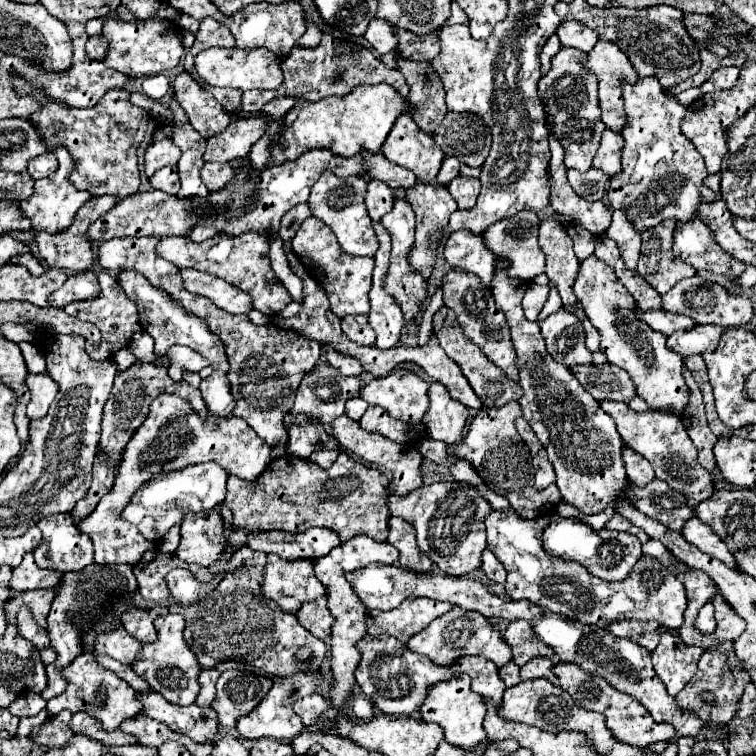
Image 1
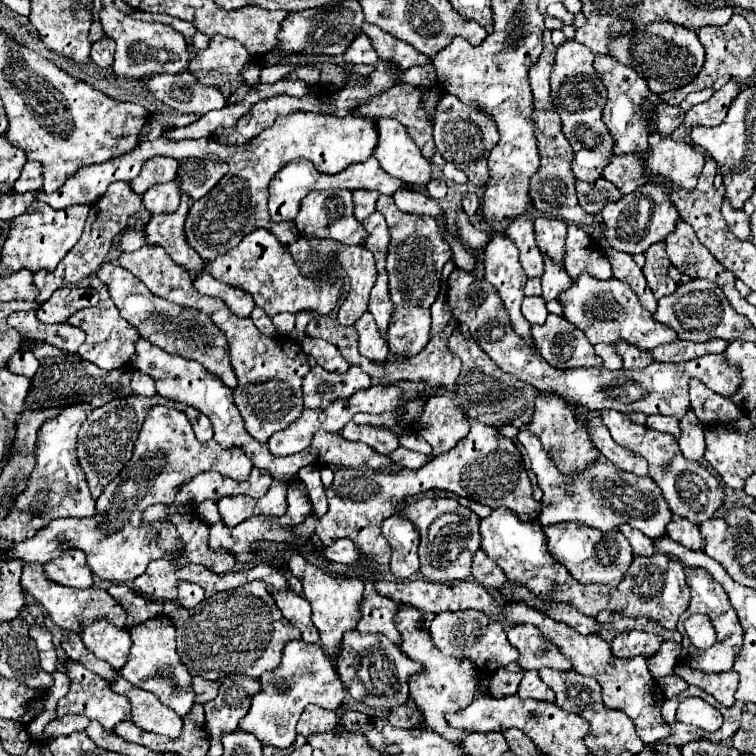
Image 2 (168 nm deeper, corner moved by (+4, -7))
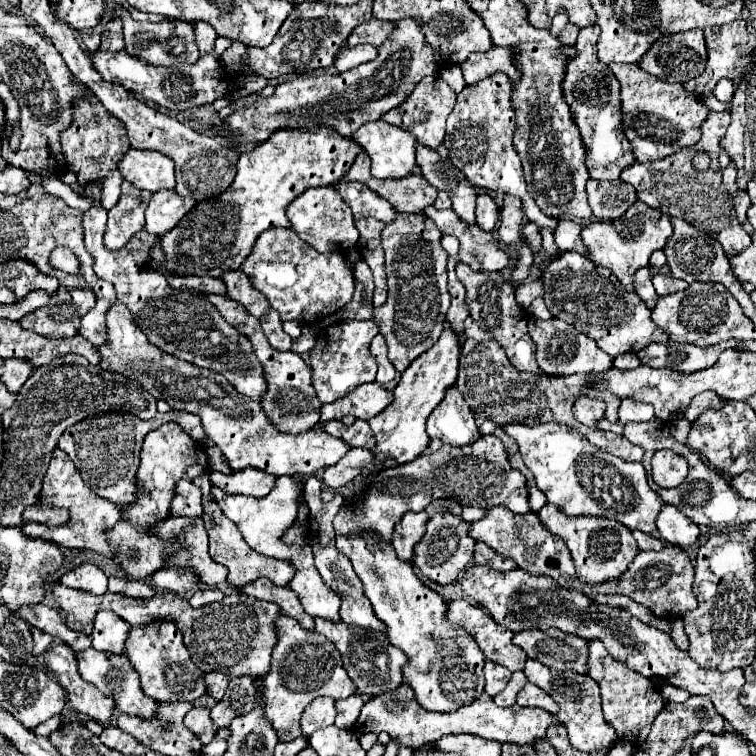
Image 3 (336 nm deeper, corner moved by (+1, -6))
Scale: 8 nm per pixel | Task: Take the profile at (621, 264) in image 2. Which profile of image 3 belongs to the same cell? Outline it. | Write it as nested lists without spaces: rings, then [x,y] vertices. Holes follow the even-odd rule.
[[[643,267],[643,269],[639,269],[637,273],[635,273],[635,293],[645,301],[645,305],[649,307],[649,309],[653,309],[655,307],[655,303],[657,303],[657,293],[655,293],[655,289],[653,289],[653,283],[651,283],[651,271],[647,269],[647,267]]]

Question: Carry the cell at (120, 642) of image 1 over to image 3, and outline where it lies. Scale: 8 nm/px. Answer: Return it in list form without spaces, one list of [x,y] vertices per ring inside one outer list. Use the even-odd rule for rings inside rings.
[[[99,611],[91,633],[91,645],[97,651],[111,651],[123,655],[127,633],[129,625],[121,617],[117,617],[113,611]]]

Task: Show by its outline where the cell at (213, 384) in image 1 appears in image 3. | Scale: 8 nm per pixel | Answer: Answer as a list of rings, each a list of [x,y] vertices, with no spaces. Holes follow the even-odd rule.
[[[115,301],[109,307],[109,313],[105,315],[105,325],[107,325],[107,343],[101,347],[101,367],[105,371],[119,371],[125,377],[133,377],[135,381],[141,381],[141,387],[147,393],[151,393],[155,399],[167,401],[173,409],[199,415],[205,427],[205,435],[217,443],[227,463],[235,471],[253,467],[271,473],[275,477],[297,475],[297,473],[311,475],[323,467],[335,465],[349,451],[349,445],[315,427],[297,435],[281,433],[265,417],[259,399],[251,399],[237,393],[235,387],[229,385],[229,381],[225,381],[225,377],[221,377],[219,373],[195,367],[167,353],[155,361],[157,347],[135,325],[133,315],[119,301]]]

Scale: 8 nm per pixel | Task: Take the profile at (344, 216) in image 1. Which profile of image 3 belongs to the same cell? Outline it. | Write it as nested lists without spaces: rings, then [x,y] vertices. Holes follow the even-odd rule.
[[[331,185],[329,187],[311,187],[305,193],[301,193],[299,197],[295,197],[289,203],[287,217],[291,221],[293,231],[305,243],[309,243],[315,251],[321,251],[321,253],[331,251],[331,249],[339,249],[339,251],[351,249],[351,247],[355,247],[355,243],[359,239],[349,205],[345,205],[345,201],[337,193],[337,189]]]

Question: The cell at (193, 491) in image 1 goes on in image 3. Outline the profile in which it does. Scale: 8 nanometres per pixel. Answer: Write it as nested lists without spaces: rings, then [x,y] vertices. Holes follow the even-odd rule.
[[[241,469],[231,475],[211,473],[211,483],[227,493],[265,497],[273,489],[275,477],[259,469]]]

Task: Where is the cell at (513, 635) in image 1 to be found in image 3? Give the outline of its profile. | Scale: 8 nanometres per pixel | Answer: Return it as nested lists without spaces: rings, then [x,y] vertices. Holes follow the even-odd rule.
[[[559,629],[547,631],[521,631],[515,633],[513,643],[519,645],[527,657],[557,669],[557,671],[575,671],[585,675],[587,673],[587,641],[577,635],[567,635]]]

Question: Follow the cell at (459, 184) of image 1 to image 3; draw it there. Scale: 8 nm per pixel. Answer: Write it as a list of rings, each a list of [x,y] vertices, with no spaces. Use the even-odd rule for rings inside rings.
[[[487,193],[477,197],[477,225],[485,231],[491,231],[499,221],[499,205]]]

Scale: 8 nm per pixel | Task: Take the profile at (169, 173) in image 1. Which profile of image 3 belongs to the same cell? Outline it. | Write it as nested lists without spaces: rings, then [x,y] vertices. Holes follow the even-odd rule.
[[[157,191],[151,197],[151,203],[147,207],[147,225],[145,231],[153,235],[165,235],[169,229],[173,229],[181,217],[191,211],[195,205],[193,197],[181,197],[175,191]]]

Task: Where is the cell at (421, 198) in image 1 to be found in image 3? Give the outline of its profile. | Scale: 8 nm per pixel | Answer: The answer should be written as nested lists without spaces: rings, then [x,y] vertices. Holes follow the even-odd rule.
[[[397,213],[395,221],[383,229],[383,249],[389,297],[385,305],[375,307],[373,321],[381,327],[381,335],[387,341],[389,361],[403,373],[443,331],[445,313],[451,303],[447,291],[447,251],[441,247],[441,231],[425,213]]]

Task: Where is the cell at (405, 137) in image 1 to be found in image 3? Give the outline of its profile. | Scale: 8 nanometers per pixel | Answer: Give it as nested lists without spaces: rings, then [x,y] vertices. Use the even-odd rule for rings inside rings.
[[[385,121],[361,125],[353,135],[371,157],[371,175],[377,179],[399,179],[415,167],[415,137]]]

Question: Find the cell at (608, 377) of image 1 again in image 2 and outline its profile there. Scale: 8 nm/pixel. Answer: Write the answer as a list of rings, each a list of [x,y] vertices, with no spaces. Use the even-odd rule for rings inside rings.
[[[452,270],[448,276],[448,302],[450,312],[460,324],[466,324],[470,336],[482,350],[496,362],[498,368],[516,376],[518,380],[538,388],[538,390],[556,390],[568,402],[586,406],[588,410],[618,410],[624,414],[644,412],[644,414],[668,414],[682,418],[688,410],[688,380],[698,378],[710,390],[720,396],[734,394],[740,384],[740,374],[730,366],[722,354],[710,354],[702,358],[692,358],[692,362],[654,362],[646,370],[606,370],[606,368],[574,368],[558,370],[548,366],[546,360],[532,354],[530,346],[518,338],[510,326],[506,308],[502,306],[494,286],[484,280],[482,274],[472,274],[466,270]]]

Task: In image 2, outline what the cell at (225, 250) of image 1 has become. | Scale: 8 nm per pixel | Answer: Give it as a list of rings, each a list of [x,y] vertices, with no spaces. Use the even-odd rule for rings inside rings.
[[[264,228],[246,234],[246,238],[242,238],[242,242],[234,250],[228,250],[226,254],[214,258],[214,262],[204,262],[202,272],[210,272],[216,280],[250,292],[256,306],[260,306],[268,318],[280,312],[296,314],[300,310],[316,310],[318,314],[328,314],[330,310],[334,310],[342,288],[336,274],[330,274],[324,280],[304,278],[278,238]]]

